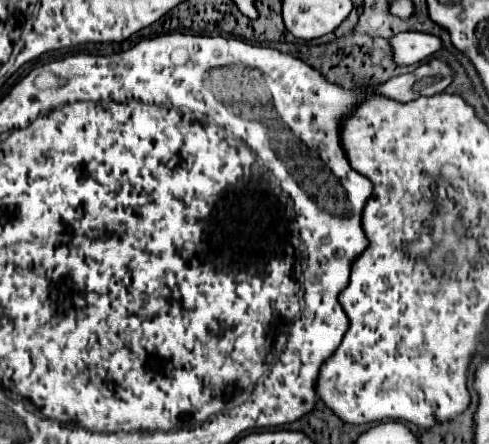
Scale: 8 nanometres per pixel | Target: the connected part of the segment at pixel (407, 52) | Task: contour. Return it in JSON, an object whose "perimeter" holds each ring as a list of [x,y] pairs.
{"perimeter":[[[401,32],[389,38],[389,46],[397,66],[413,66],[435,54],[441,48],[441,40],[423,32]]]}

